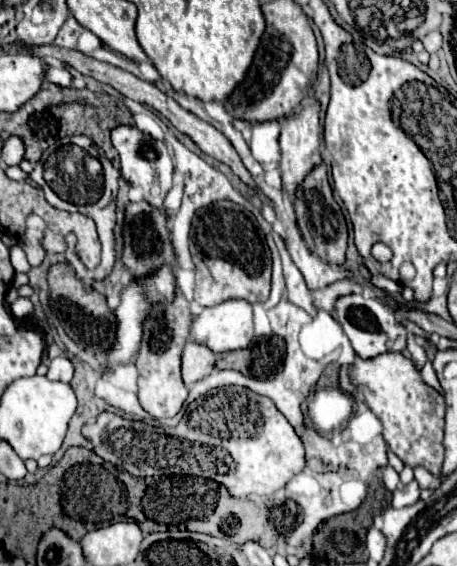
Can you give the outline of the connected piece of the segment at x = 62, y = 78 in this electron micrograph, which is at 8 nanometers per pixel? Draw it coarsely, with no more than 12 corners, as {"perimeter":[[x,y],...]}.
{"perimeter":[[45,66],[45,78],[57,86],[71,86],[65,68]]}

